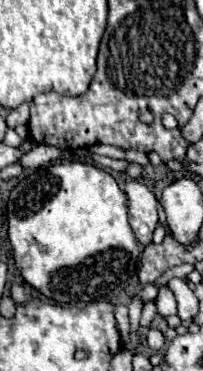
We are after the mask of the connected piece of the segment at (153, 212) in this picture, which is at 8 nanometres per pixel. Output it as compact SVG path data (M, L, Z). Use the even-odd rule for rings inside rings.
M130 180L124 188L130 204L129 224L135 237L144 246L150 244L154 230L158 226L158 200L142 182Z

